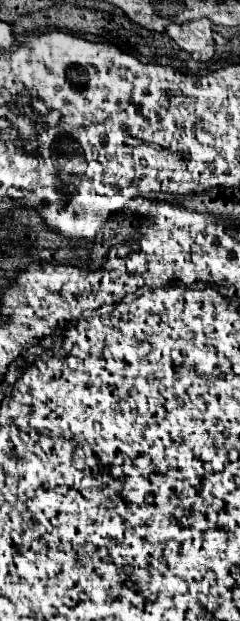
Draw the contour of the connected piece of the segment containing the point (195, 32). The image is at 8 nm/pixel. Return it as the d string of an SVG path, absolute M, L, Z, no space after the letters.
M210 19L190 21L186 25L168 25L166 33L184 51L198 53L200 61L208 61L214 55L214 33Z

